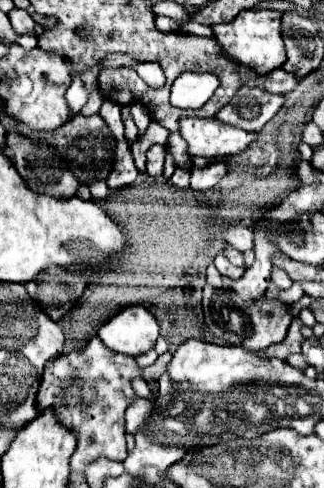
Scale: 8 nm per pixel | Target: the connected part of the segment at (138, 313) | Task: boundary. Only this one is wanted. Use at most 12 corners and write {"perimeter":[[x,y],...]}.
{"perimeter":[[128,305],[100,325],[108,349],[130,357],[148,353],[158,321]]}

